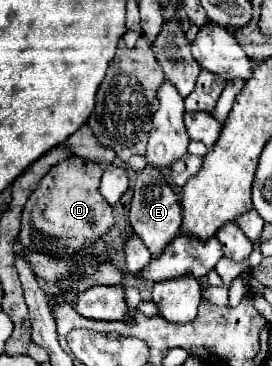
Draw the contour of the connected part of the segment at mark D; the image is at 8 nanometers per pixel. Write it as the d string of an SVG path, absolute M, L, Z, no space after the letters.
M71 157L53 165L25 203L17 241L25 249L45 253L45 249L81 249L87 243L103 239L111 231L115 219L109 203L105 203L99 193L101 175L103 167L99 163L81 157Z

